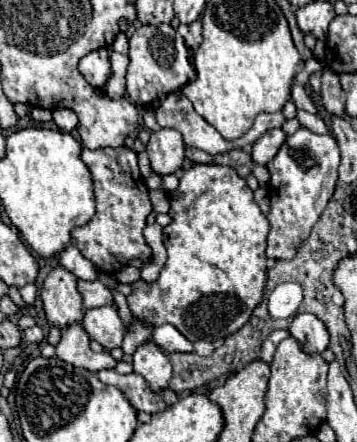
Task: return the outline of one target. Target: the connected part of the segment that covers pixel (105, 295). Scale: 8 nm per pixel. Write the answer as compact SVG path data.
M97 279L93 280L93 282L79 280L77 282L77 288L79 288L79 294L83 296L83 306L87 310L113 303L111 291Z

